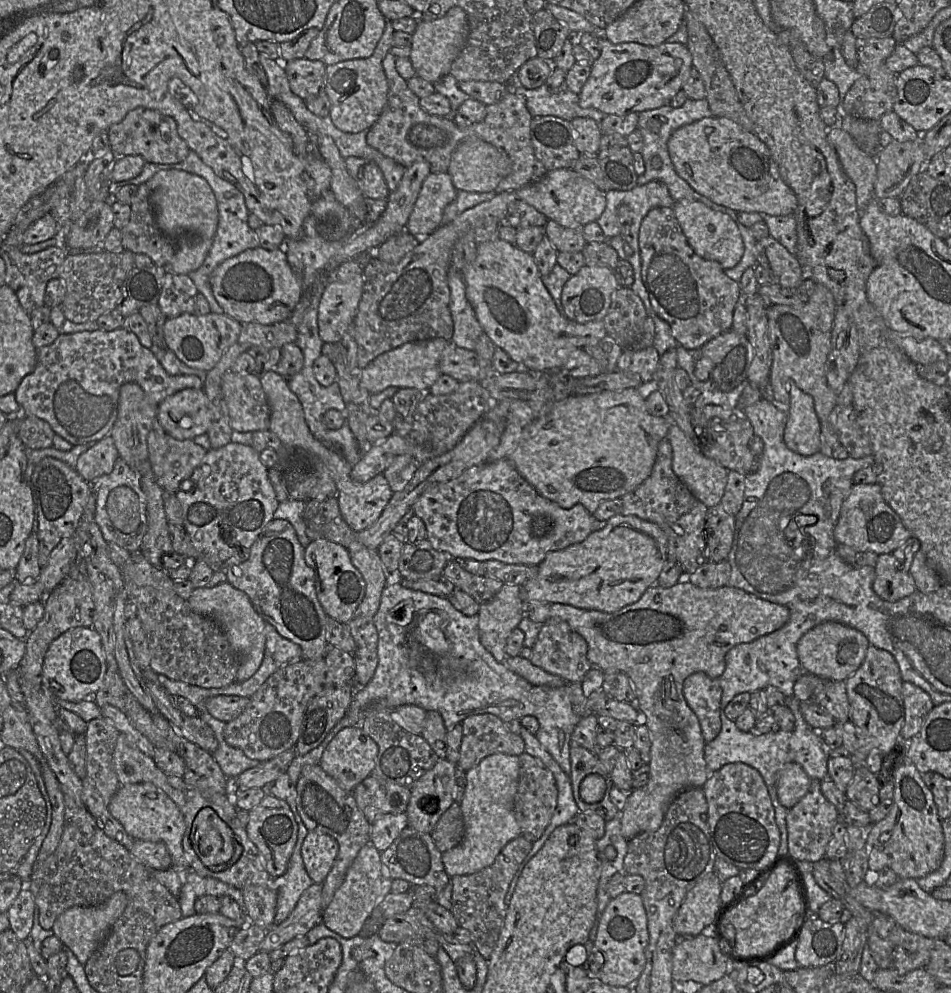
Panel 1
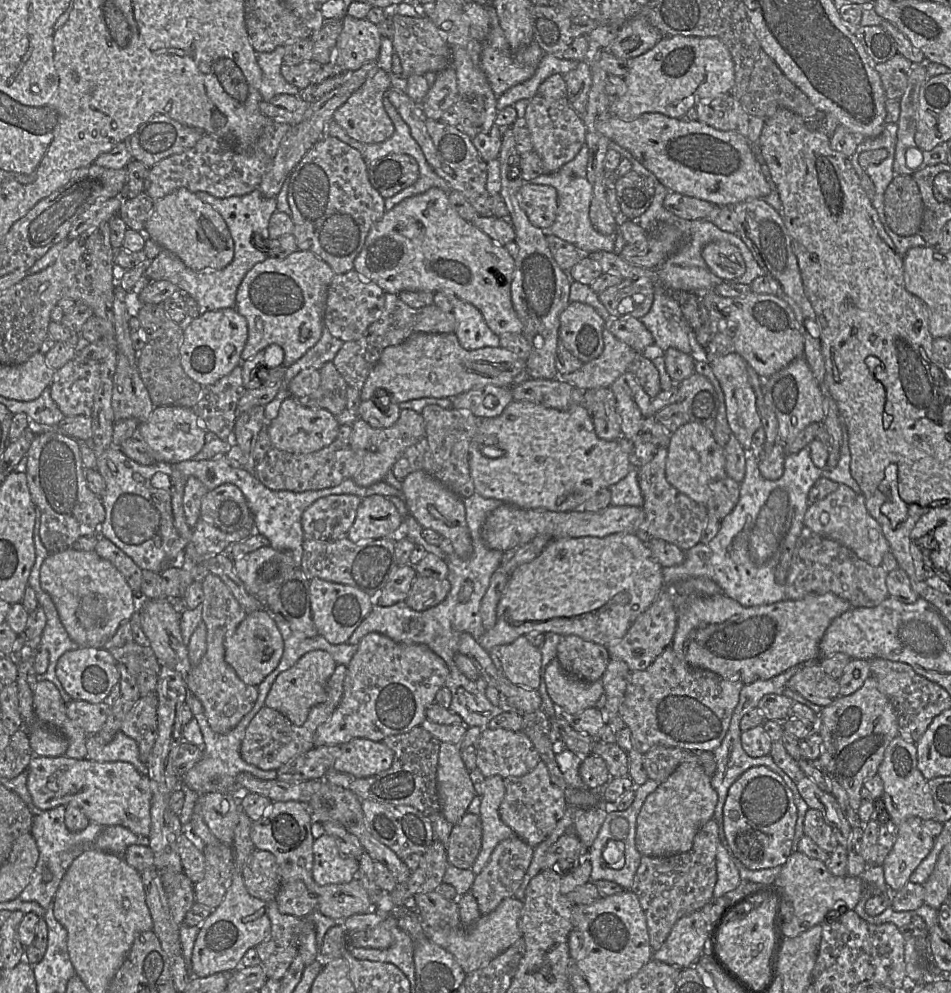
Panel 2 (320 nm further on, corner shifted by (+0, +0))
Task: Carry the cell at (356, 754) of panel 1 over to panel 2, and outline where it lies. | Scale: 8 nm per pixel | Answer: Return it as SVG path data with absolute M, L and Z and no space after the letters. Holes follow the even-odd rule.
M354 738L342 745L332 767L357 778L366 778L387 770L393 751L382 741Z

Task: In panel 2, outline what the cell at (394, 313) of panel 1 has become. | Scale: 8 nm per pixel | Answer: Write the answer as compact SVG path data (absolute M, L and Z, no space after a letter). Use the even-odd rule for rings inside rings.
M386 293L385 306L380 317L368 327L362 337L345 342L336 354L333 363L349 386L361 390L385 348L399 345L415 333L452 333L455 326L453 312L444 312L434 303L421 308L412 308L404 303L399 295Z

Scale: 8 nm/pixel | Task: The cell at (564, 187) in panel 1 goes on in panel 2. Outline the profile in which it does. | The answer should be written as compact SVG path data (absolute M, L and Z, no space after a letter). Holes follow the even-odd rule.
M526 183L519 190L519 203L533 225L548 230L554 223L558 208L554 187Z

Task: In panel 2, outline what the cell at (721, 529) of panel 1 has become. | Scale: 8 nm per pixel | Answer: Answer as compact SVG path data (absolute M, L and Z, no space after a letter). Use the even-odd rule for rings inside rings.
M729 476L711 485L711 496L706 504L708 515L721 521L736 506L740 496L740 483Z

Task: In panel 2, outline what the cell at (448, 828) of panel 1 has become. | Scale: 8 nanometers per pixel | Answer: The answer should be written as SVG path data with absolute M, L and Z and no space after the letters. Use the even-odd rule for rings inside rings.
M467 812L452 826L447 845L448 863L460 869L471 869L481 850L481 843L480 817Z

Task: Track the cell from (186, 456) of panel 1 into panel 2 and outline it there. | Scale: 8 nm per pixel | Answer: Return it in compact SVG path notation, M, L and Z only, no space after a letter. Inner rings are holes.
M222 484L208 491L202 499L200 518L227 533L243 527L254 530L246 498L234 484Z

